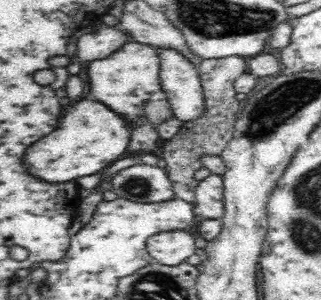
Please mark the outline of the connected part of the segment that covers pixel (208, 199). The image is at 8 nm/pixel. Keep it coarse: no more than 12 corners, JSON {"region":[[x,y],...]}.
{"region":[[223,175],[195,186],[195,214],[222,218]]}

